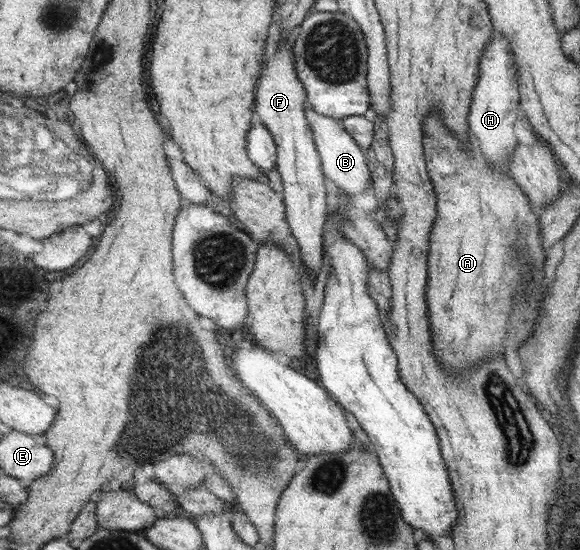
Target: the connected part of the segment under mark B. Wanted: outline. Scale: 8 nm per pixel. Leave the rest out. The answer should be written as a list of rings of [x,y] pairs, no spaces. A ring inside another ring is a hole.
[[[314,108],[306,109],[306,116],[310,120],[311,129],[314,130],[314,140],[318,146],[322,166],[326,175],[339,189],[349,195],[363,193],[369,189],[371,181],[371,169],[367,165],[366,150],[358,144],[358,141],[346,130],[342,120],[335,119],[319,113]]]

